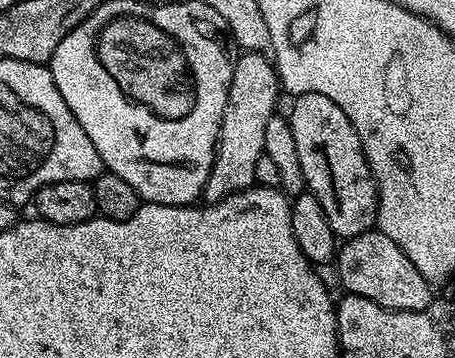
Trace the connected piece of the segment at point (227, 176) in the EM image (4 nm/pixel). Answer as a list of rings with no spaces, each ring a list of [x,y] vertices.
[[[241,52],[232,66],[226,111],[222,111],[220,134],[216,136],[216,158],[202,194],[205,202],[215,203],[256,185],[254,166],[264,156],[266,123],[277,116],[276,100],[279,97],[282,97],[282,86],[275,64],[265,54]]]

